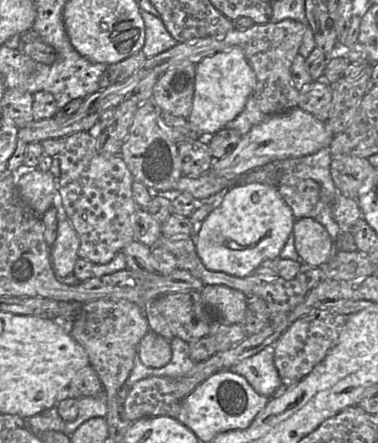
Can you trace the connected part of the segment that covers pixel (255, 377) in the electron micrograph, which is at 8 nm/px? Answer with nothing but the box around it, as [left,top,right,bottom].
[228,345,282,398]

